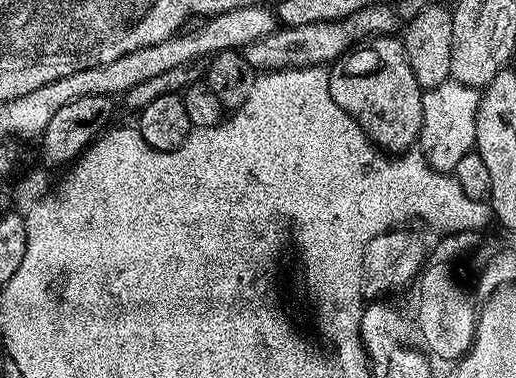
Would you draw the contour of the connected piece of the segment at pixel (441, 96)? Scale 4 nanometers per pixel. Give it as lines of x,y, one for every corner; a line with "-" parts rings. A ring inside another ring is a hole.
453,79
439,87
424,91
422,96
423,117
417,148
433,170
448,174
454,173
457,162
461,162
461,158
465,158
465,154
469,154
474,149
480,99
480,89
465,86

